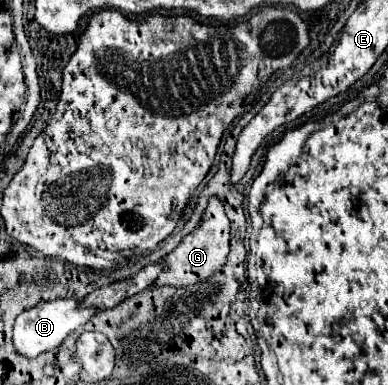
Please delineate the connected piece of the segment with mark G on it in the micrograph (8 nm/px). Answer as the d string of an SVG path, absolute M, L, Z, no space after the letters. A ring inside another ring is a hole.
M211 197L209 205L203 213L201 225L191 231L169 255L161 259L161 263L165 263L165 269L161 271L161 275L157 277L157 283L153 283L151 289L157 287L191 287L197 283L203 283L205 279L209 279L215 271L221 271L221 267L225 267L225 259L229 253L229 219L223 211L223 205L219 199Z

